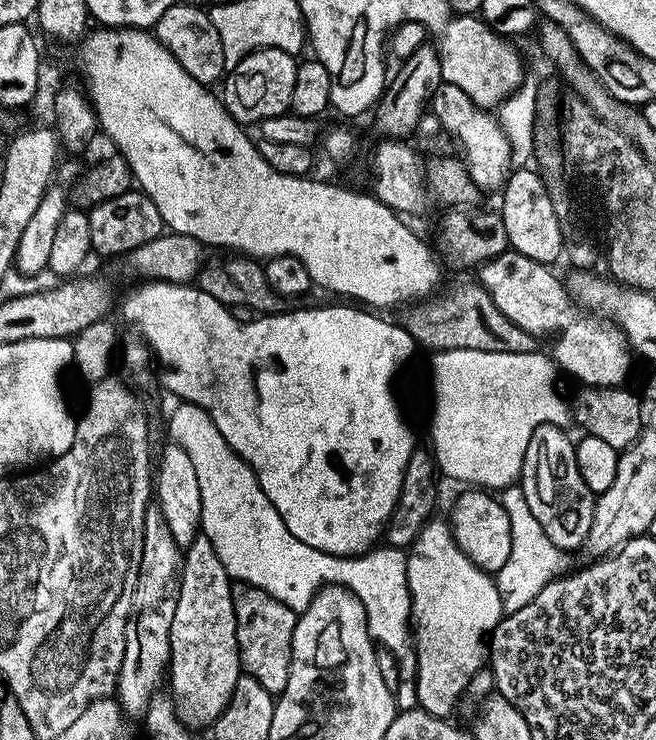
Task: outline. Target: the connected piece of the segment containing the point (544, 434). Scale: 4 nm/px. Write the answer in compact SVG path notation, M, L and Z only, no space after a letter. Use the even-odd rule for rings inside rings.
M545 426L530 438L518 483L530 502L534 518L538 518L542 530L546 530L546 538L565 550L583 549L590 534L596 501L594 493L582 482L573 437L568 437L562 429L560 426Z

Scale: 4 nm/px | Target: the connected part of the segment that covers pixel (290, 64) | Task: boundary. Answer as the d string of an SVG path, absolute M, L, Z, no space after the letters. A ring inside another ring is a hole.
M259 48L238 62L223 77L222 104L241 126L259 125L261 120L283 116L292 107L297 57L277 48Z

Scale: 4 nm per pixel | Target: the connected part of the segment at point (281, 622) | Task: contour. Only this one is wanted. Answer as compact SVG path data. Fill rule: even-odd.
M245 587L240 591L234 596L234 618L241 669L247 676L254 678L262 690L269 692L273 698L279 697L286 690L286 682L290 678L292 635L297 613L278 602L278 598L257 588Z

